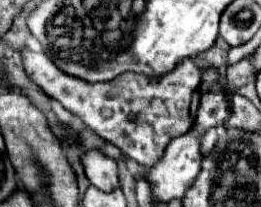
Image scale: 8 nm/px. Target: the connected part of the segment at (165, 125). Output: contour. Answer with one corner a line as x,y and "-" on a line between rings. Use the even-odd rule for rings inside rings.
22,50
26,74
66,110
82,118
82,122
94,130
106,142
118,146
124,156
138,164
154,166
162,160
166,146
176,136
188,132
194,122
194,112
200,100
200,70
192,60
178,62
170,72
158,76
146,76
136,72
124,72
110,82
86,82
62,72
46,52

